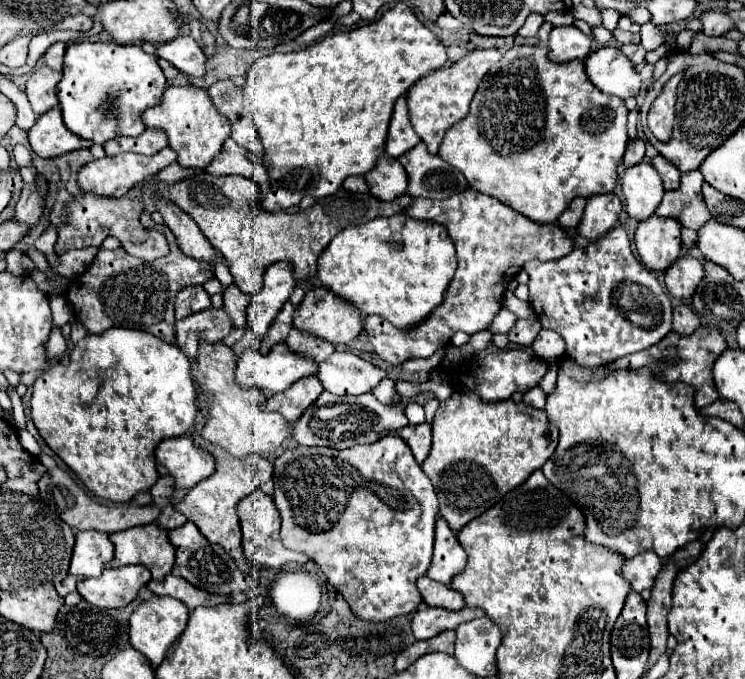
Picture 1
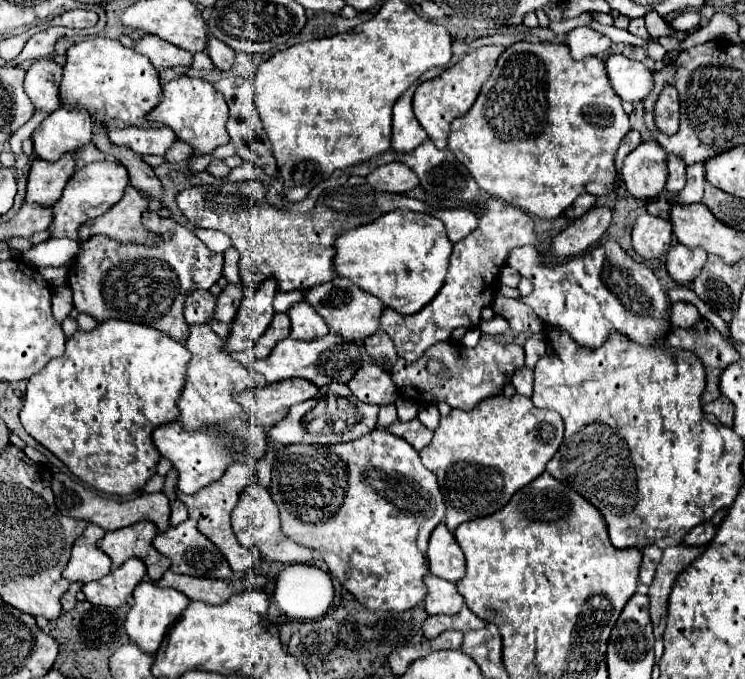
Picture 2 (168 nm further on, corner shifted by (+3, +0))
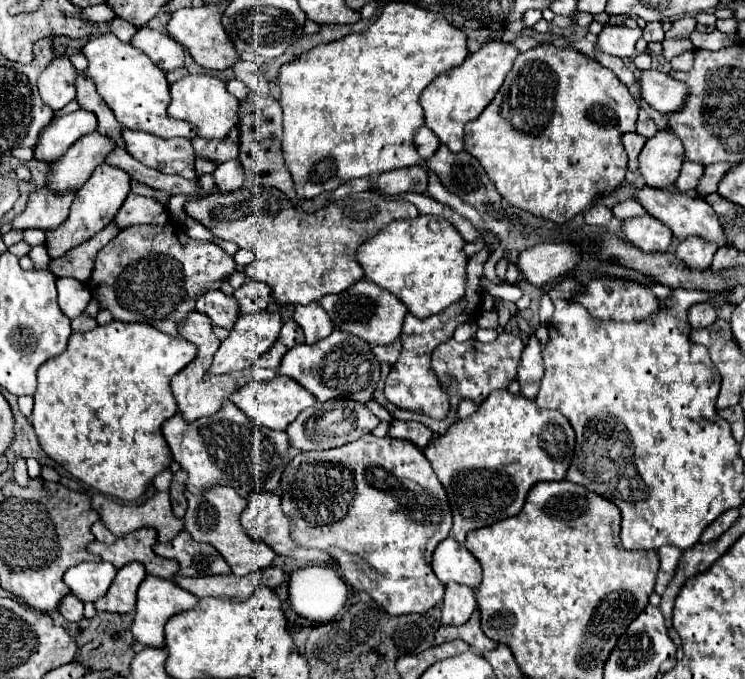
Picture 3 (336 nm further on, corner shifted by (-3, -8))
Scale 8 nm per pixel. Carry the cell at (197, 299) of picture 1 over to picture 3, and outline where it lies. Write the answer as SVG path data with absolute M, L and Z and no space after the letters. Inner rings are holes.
M220 290L206 292L202 298L198 298L196 310L206 314L214 326L222 326L226 330L230 330L238 318L238 308L234 298L224 296Z

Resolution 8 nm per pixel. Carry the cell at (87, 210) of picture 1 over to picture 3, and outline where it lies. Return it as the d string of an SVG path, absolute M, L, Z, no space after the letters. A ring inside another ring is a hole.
M134 192L128 194L126 202L122 204L122 208L114 218L114 224L120 230L136 224L166 224L166 222L168 222L168 212L158 200L138 196Z

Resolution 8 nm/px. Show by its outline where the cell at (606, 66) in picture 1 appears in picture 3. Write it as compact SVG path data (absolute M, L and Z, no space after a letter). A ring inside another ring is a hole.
M644 70L640 74L640 96L658 112L672 114L682 108L686 86L660 70Z

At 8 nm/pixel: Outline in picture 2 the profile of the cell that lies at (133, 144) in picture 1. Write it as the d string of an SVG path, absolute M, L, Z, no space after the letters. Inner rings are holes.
M130 126L130 128L110 130L110 140L114 144L122 144L142 156L146 156L146 154L164 156L164 152L168 152L168 148L176 142L176 134L168 126L162 126L162 128Z

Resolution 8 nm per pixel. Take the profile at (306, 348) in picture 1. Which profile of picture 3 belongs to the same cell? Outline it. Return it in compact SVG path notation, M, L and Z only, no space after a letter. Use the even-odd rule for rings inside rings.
M310 302L306 306L296 306L294 320L304 330L306 344L314 344L314 342L330 336L330 332L334 330L332 320L328 318L328 314L324 312L324 308L318 302Z

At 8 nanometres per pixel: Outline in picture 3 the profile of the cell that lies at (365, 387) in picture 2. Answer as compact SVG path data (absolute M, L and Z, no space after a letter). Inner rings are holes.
M372 398L372 400L368 400L368 402L366 402L366 406L368 406L368 408L370 408L370 412L374 412L374 416L378 416L382 422L392 422L392 420L394 420L394 416L392 416L384 406L380 406L374 398Z

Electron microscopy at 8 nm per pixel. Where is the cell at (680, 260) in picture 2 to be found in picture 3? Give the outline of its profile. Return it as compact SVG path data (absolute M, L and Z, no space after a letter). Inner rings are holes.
M690 236L688 240L680 242L678 250L676 250L676 258L682 260L686 264L686 268L690 270L708 270L710 264L712 264L712 256L714 252L718 250L716 244L712 242L706 242L702 238L694 238Z

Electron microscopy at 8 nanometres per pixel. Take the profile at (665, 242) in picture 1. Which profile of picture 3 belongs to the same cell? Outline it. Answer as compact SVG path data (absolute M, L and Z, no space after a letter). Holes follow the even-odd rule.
M636 216L622 222L626 240L642 252L668 252L672 244L672 232L654 216Z

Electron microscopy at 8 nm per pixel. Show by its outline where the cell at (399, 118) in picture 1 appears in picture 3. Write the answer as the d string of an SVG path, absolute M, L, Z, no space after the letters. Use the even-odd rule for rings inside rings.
M420 126L414 132L414 146L422 158L430 158L436 152L436 148L440 146L440 140L434 136L434 132L430 128Z

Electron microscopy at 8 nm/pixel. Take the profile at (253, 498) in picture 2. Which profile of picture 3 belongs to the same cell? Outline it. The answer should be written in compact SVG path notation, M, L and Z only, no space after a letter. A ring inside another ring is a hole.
M252 492L248 496L248 506L242 512L242 526L248 532L250 538L260 540L264 544L268 544L278 556L288 556L294 560L304 560L310 564L328 564L330 562L330 554L324 550L310 550L310 548L302 548L298 546L292 538L290 538L290 528L288 528L288 520L282 514L280 508L280 496L274 492Z

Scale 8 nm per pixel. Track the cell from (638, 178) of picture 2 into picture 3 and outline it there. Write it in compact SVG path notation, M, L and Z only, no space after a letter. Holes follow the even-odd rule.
M658 132L656 136L648 138L640 156L638 156L638 170L644 178L644 184L650 188L666 190L678 178L678 172L684 162L684 148L682 142L672 132Z

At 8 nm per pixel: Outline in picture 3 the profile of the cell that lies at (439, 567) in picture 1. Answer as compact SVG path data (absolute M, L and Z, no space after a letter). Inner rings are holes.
M452 536L442 540L434 550L432 570L442 584L458 582L476 588L482 580L482 568L478 560Z

